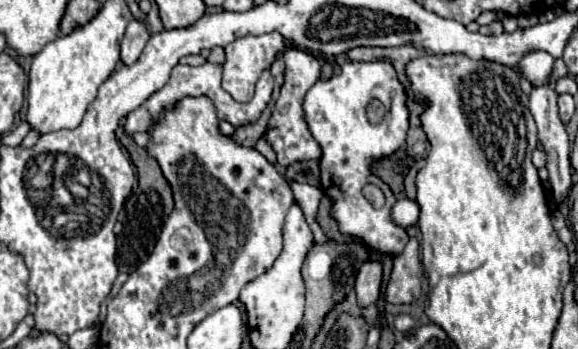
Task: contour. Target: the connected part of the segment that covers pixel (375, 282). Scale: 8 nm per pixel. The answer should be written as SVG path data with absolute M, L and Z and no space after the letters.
M378 260L362 262L356 276L356 296L360 306L370 306L378 300L382 286L382 264Z

